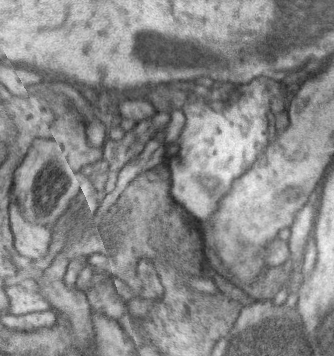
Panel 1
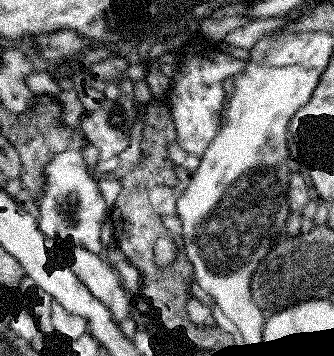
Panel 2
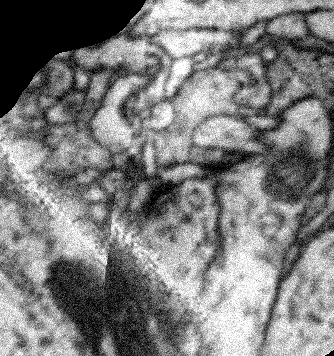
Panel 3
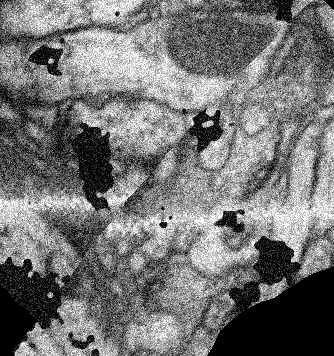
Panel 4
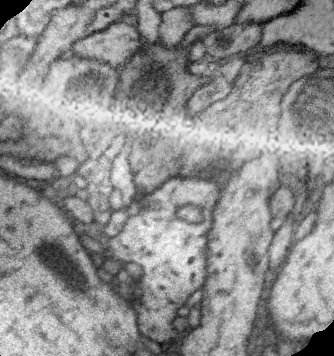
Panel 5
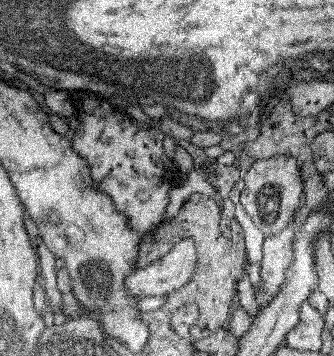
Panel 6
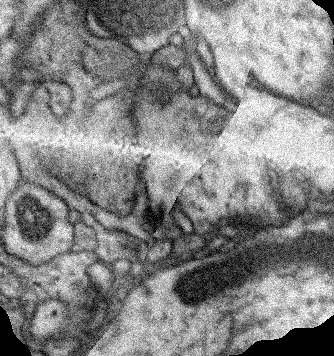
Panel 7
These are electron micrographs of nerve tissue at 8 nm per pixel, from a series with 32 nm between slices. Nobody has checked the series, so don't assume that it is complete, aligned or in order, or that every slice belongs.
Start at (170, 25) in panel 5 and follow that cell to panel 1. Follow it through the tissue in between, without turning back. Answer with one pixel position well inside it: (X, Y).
(57, 270)

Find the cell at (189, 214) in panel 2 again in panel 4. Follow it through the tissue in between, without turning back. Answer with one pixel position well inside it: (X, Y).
(199, 63)

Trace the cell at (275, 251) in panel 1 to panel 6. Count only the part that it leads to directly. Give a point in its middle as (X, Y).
(63, 280)

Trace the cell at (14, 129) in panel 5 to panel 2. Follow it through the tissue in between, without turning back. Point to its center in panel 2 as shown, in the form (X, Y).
(12, 92)

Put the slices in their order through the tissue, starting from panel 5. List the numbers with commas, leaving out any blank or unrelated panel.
5, 1, 7, 6, 3, 4, 2

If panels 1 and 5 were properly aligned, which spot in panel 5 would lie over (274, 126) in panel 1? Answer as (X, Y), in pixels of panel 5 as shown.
(189, 309)

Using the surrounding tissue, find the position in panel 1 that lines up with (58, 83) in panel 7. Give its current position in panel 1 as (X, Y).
(156, 294)

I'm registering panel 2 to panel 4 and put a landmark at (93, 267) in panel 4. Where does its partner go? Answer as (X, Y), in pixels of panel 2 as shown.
(110, 52)

